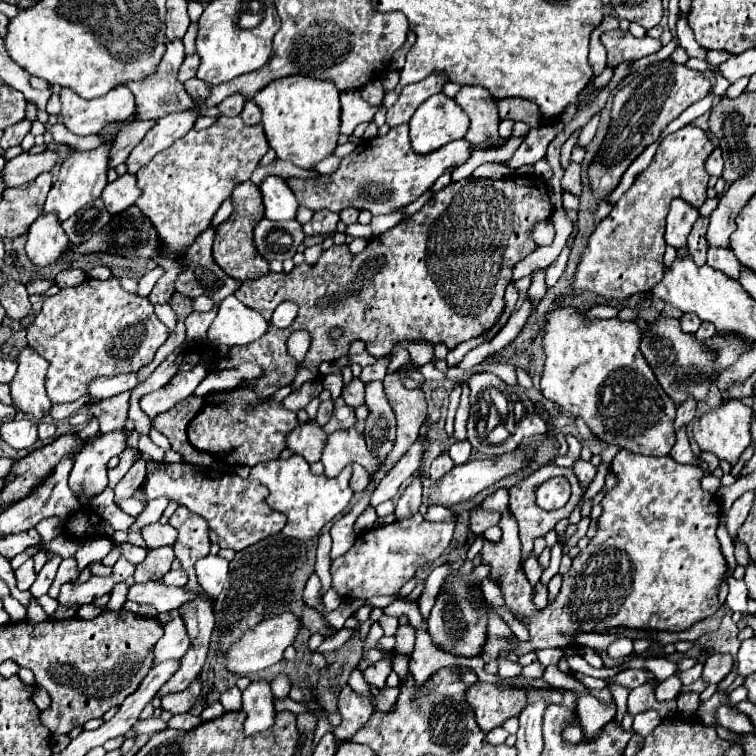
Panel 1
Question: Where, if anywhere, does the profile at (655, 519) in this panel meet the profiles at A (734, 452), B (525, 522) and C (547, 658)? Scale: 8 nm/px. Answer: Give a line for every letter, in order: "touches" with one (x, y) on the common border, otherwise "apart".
A: apart
B: touches (517, 530)
C: touches (548, 648)

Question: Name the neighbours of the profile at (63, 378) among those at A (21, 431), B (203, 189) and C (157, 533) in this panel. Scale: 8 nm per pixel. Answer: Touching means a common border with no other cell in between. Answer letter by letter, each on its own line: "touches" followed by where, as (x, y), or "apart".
A: apart
B: touches (150, 301)
C: apart

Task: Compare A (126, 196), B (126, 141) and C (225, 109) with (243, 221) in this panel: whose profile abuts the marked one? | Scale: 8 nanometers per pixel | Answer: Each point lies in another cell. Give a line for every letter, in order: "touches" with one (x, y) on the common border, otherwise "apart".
A: apart
B: apart
C: apart

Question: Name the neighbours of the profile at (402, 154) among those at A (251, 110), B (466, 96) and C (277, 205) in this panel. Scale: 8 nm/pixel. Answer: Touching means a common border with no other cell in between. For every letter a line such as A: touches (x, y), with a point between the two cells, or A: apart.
A: apart
B: touches (468, 144)
C: touches (292, 193)

